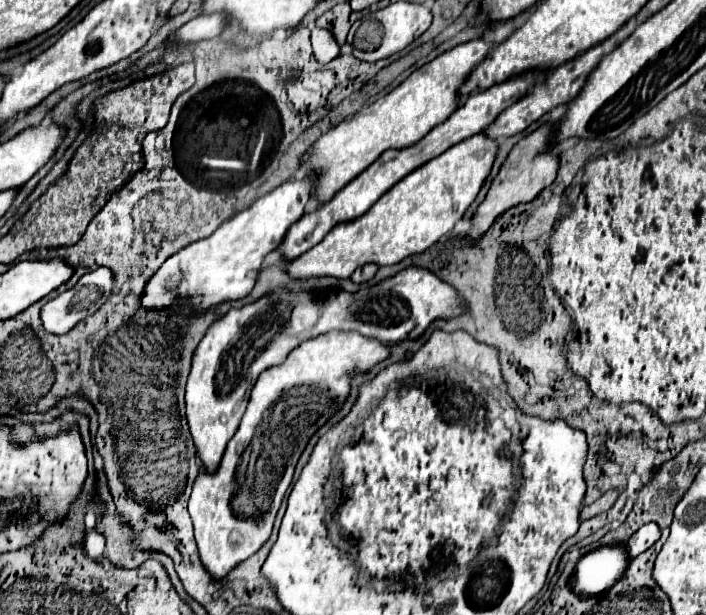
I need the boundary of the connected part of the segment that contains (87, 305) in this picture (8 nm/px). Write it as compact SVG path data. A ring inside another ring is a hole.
M96 268L96 270L88 272L84 278L80 278L76 282L74 288L66 290L64 294L60 294L54 300L50 300L48 304L44 304L44 308L40 312L40 318L42 318L42 324L44 324L46 332L66 334L80 320L92 316L92 312L96 312L108 300L112 288L114 288L114 276L112 276L112 270L110 268Z

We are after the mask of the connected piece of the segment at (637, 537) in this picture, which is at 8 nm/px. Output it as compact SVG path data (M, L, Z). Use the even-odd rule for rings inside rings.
M648 522L644 526L640 526L632 538L626 542L626 548L628 548L628 554L634 558L638 554L642 554L644 550L648 550L656 540L660 538L660 526L656 522Z

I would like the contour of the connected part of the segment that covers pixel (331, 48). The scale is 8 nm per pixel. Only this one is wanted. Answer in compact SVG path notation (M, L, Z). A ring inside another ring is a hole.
M314 28L312 30L312 48L314 48L314 56L318 62L326 64L330 62L332 58L336 58L340 54L340 46L336 44L334 36L330 30L324 30L324 28Z

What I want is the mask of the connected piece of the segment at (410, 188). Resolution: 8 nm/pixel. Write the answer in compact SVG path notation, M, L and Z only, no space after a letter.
M484 132L454 144L448 148L448 152L422 164L396 182L364 216L350 220L348 224L336 224L336 228L332 228L332 232L320 244L286 266L286 272L292 278L348 278L358 266L368 262L378 266L396 264L406 256L428 250L432 244L452 234L454 224L476 200L484 180L490 176L498 148L500 142L484 136Z

